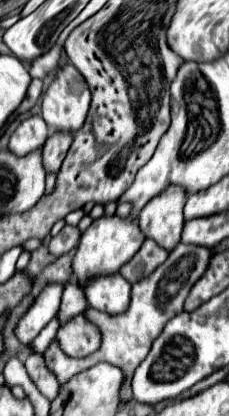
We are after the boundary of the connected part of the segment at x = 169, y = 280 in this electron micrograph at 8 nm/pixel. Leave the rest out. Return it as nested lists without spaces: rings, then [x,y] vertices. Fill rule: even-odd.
[[[186,243],[176,245],[176,249],[170,251],[168,259],[164,261],[164,265],[160,265],[160,269],[150,273],[144,281],[138,281],[132,285],[132,301],[124,313],[110,315],[110,313],[94,311],[90,307],[86,309],[88,311],[86,315],[90,317],[90,321],[96,321],[96,325],[100,325],[100,331],[102,331],[102,345],[96,353],[92,353],[84,359],[72,359],[72,357],[66,357],[64,353],[60,353],[60,347],[56,347],[56,343],[52,343],[48,347],[48,351],[44,353],[48,369],[58,377],[60,383],[66,383],[68,377],[72,377],[72,375],[76,375],[76,373],[80,373],[100,361],[108,361],[126,373],[126,381],[120,389],[120,399],[132,399],[130,381],[132,381],[132,373],[134,373],[136,365],[140,365],[140,361],[144,361],[154,339],[162,333],[164,325],[174,315],[178,315],[182,311],[182,305],[184,305],[188,291],[208,269],[210,255],[212,255],[212,251],[208,247],[186,245]]]

